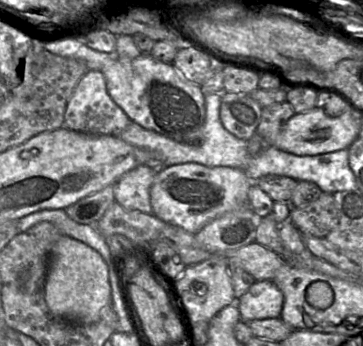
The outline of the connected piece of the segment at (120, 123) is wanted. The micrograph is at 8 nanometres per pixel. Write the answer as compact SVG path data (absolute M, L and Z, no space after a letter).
M88 70L77 83L64 114L64 127L92 135L118 136L131 121L112 100L106 88L106 80L99 70Z

